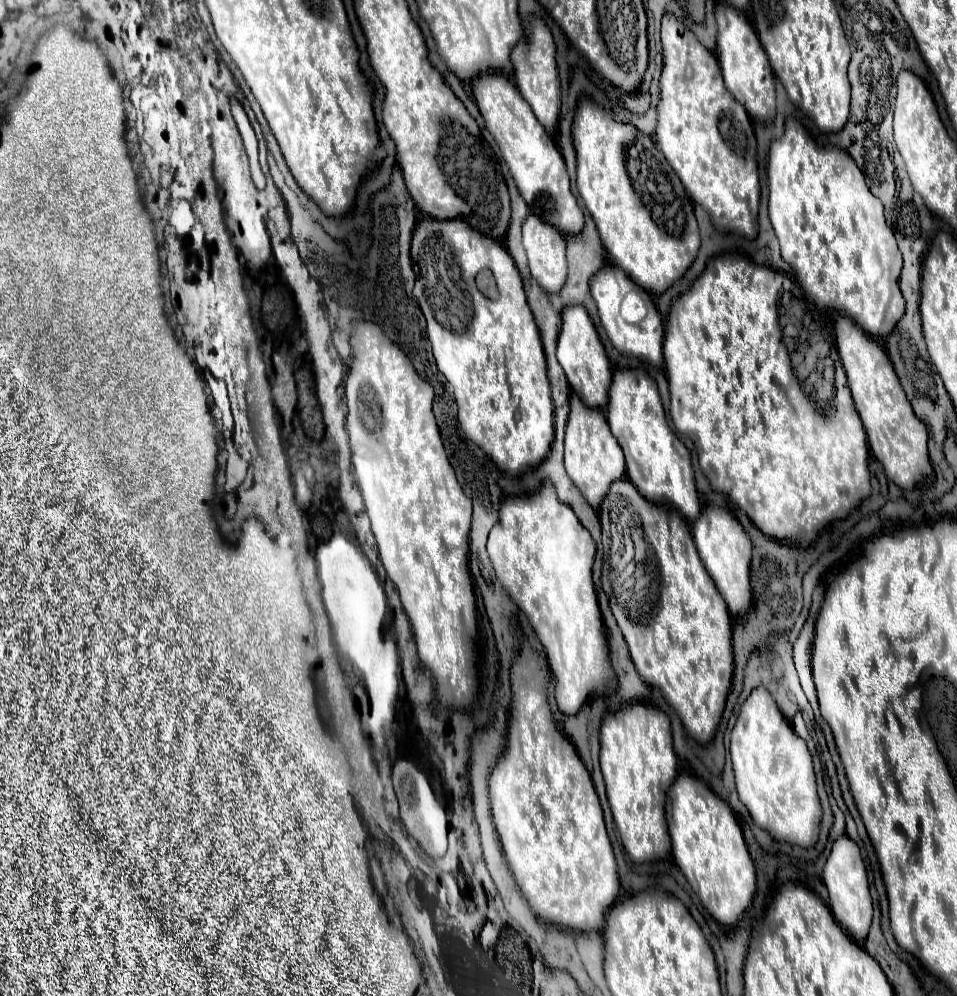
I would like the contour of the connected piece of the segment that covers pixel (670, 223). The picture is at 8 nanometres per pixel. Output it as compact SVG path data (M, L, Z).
M583 96L577 106L571 136L577 152L577 190L597 224L609 260L621 266L641 288L651 294L663 294L685 274L699 250L699 230L693 214L693 202L681 180L649 136L641 134L641 130L633 124L617 122L601 104L587 96Z

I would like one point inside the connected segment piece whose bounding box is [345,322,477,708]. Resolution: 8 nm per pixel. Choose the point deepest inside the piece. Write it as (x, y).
(421, 518)

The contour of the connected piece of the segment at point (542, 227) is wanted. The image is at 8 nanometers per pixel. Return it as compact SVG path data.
M535 214L523 222L523 246L529 258L529 270L547 294L557 294L567 280L565 236Z

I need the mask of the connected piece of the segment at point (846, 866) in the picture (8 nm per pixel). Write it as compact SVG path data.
M841 834L833 844L833 850L825 862L823 882L829 890L829 906L833 910L835 920L845 928L845 932L849 936L853 936L857 942L863 942L869 932L871 918L873 918L869 880L867 880L865 864L859 854L859 846L851 838L847 838L845 834Z

